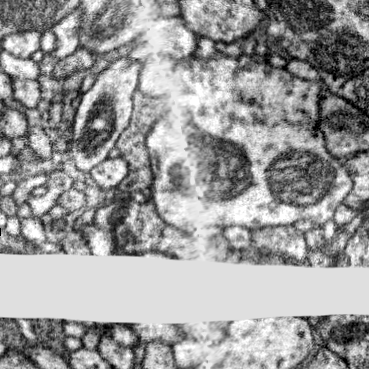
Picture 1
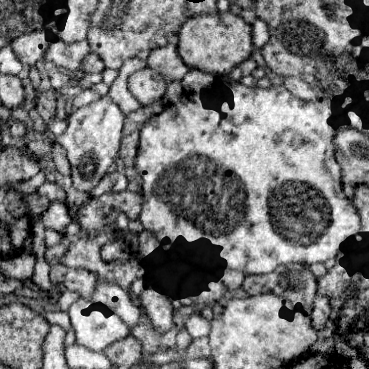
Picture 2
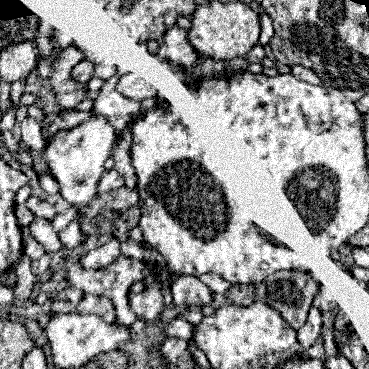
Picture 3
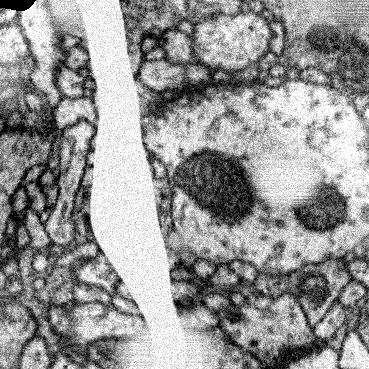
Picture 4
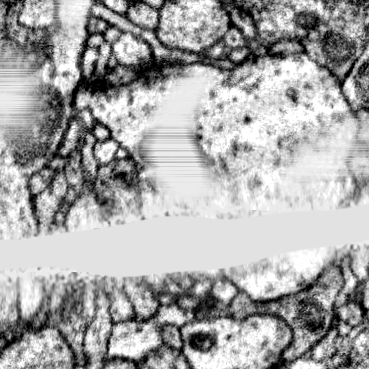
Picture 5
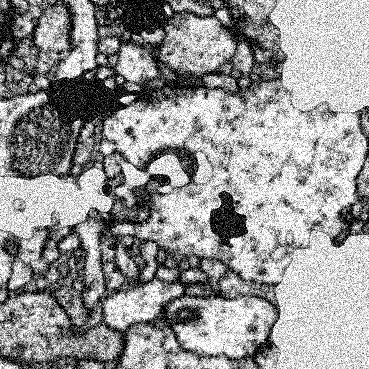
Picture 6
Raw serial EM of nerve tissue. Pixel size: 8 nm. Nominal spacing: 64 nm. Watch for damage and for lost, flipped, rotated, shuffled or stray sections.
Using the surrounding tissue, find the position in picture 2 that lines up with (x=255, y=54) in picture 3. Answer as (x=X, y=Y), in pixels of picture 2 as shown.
(x=243, y=65)

